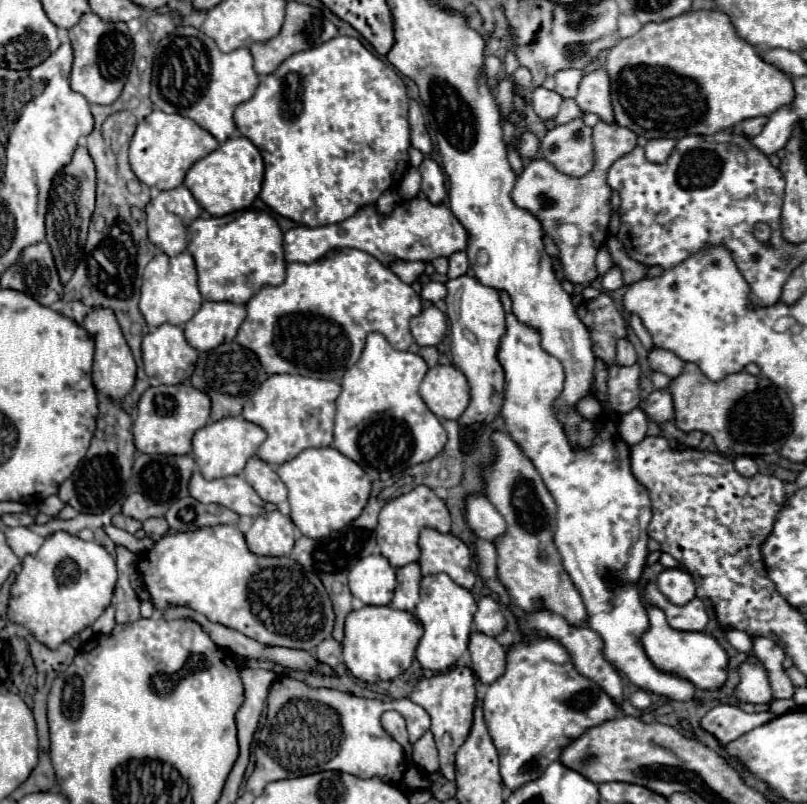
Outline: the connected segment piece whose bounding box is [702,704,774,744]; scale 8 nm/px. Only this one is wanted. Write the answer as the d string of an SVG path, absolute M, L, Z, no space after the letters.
M720 704L712 708L702 718L702 728L710 734L714 734L722 744L728 744L742 734L750 732L756 726L762 726L774 718L772 712L760 712L760 714L746 714L740 708Z

